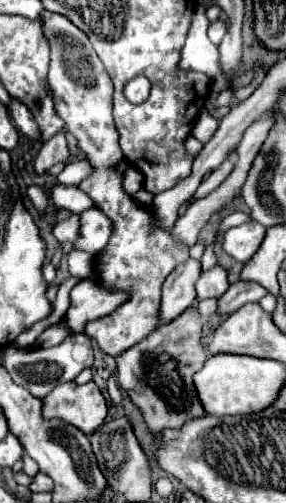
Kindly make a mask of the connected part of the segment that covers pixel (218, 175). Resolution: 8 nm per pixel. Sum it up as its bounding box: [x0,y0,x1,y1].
[187,159,233,205]

